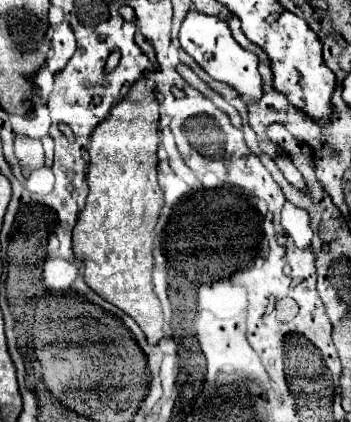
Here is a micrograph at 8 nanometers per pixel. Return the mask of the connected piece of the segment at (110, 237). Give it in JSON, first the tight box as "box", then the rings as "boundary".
{"box":[72,81,164,345],"boundary":[[[136,81],[128,95],[94,129],[90,137],[88,199],[72,231],[72,251],[84,265],[84,281],[102,299],[128,313],[154,345],[162,339],[162,309],[152,289],[152,241],[158,213],[164,205],[156,181],[158,101],[146,81]]]}

